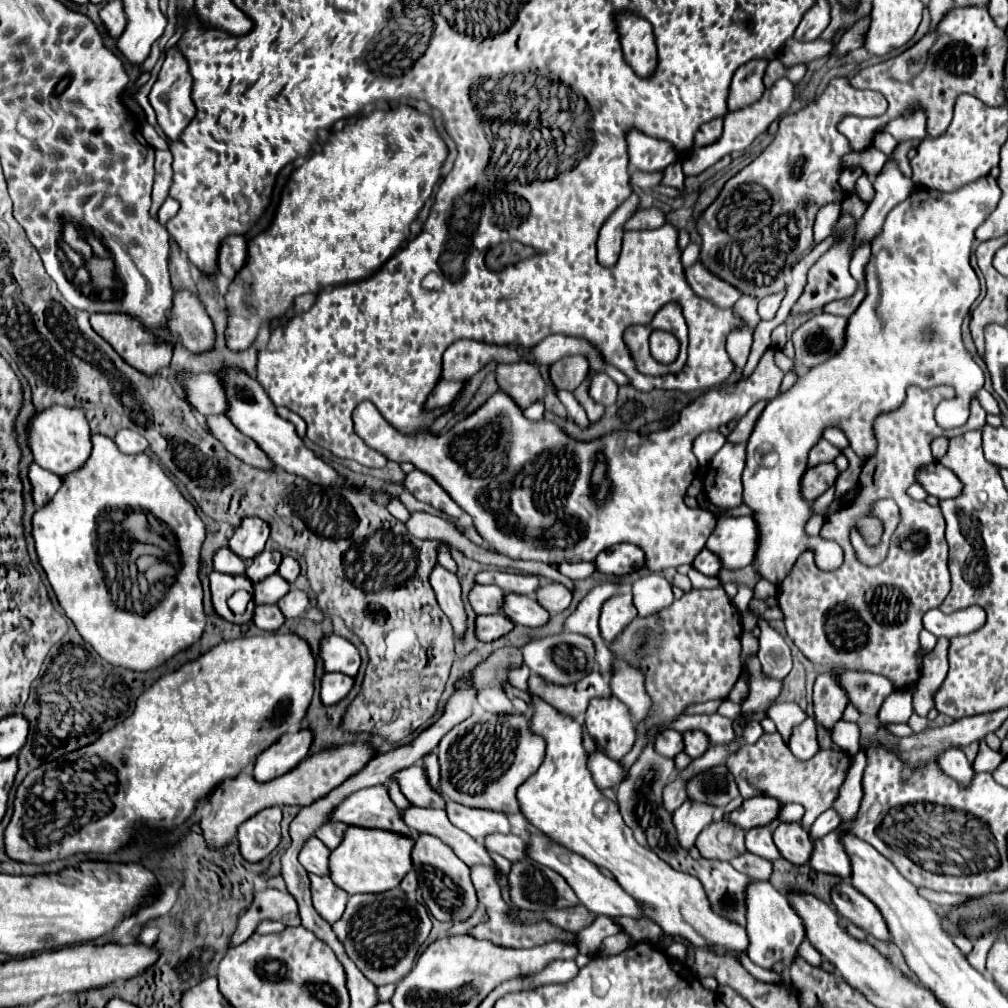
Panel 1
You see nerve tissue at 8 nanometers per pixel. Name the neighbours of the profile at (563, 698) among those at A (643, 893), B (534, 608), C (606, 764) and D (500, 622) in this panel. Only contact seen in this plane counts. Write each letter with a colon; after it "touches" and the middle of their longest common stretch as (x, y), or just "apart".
A: touches (547, 702)
B: apart
C: apart
D: apart

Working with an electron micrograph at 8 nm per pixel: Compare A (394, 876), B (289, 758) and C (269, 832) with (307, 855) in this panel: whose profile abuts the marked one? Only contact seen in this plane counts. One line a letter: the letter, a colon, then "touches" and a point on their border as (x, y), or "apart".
A: touches (328, 864)
B: apart
C: apart

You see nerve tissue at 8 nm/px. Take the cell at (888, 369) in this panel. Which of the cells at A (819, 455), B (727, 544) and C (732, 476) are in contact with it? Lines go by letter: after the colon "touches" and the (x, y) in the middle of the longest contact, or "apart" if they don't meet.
A: touches (809, 451)
B: touches (756, 536)
C: touches (743, 472)

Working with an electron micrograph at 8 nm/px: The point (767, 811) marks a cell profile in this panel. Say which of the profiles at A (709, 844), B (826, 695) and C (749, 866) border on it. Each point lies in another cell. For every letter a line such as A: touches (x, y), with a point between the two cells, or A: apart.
A: touches (732, 824)
B: apart
C: apart

